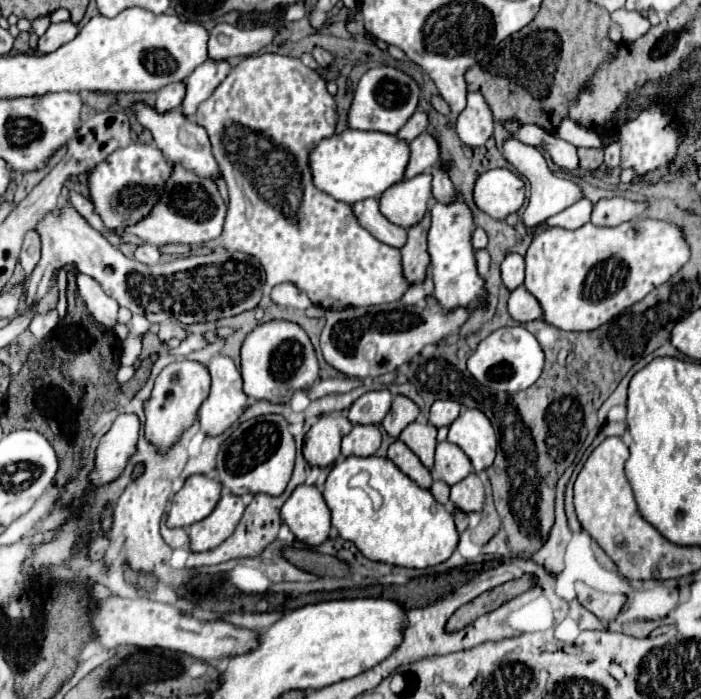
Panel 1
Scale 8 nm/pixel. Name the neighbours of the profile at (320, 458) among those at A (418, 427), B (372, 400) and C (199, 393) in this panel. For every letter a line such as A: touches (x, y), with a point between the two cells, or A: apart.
A: apart
B: touches (349, 419)
C: apart

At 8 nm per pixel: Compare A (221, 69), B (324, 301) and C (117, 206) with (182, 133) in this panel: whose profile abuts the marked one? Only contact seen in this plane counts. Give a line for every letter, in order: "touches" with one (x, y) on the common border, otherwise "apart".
A: touches (184, 114)
B: touches (209, 144)
C: touches (161, 151)

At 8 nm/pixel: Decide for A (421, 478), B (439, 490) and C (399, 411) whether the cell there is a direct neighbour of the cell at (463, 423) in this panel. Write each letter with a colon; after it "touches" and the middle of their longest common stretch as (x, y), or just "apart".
A: apart
B: apart
C: apart

